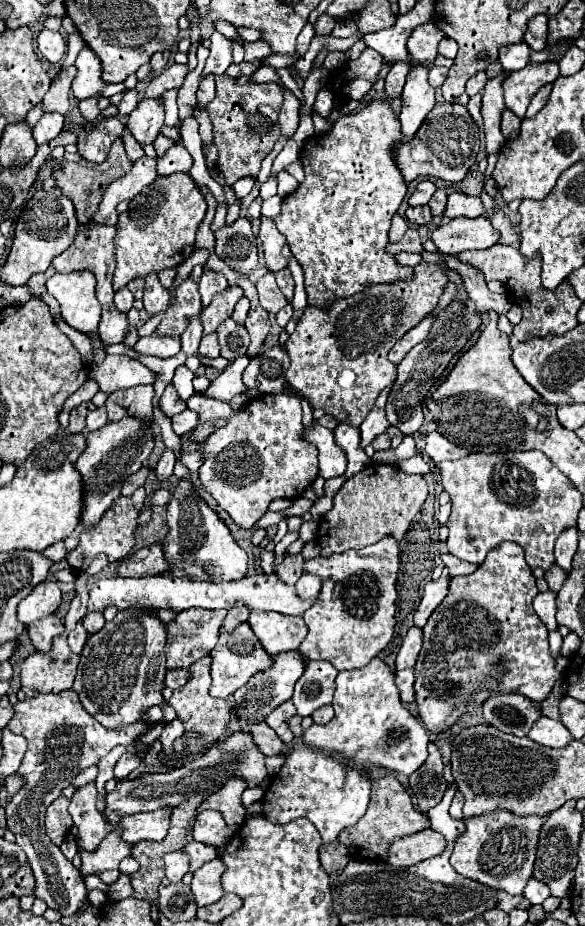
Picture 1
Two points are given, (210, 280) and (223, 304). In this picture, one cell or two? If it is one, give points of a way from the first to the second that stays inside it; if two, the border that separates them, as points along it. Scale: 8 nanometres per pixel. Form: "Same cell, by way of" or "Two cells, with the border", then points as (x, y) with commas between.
Two cells, with the border (202, 308), (207, 307), (207, 305), (211, 303), (212, 298), (217, 293), (221, 293), (221, 291), (224, 291), (229, 285)

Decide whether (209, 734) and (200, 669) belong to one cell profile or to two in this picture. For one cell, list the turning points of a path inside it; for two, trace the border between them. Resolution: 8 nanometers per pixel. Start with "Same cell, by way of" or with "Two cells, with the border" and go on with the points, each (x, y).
Same cell, by way of (203, 680)

